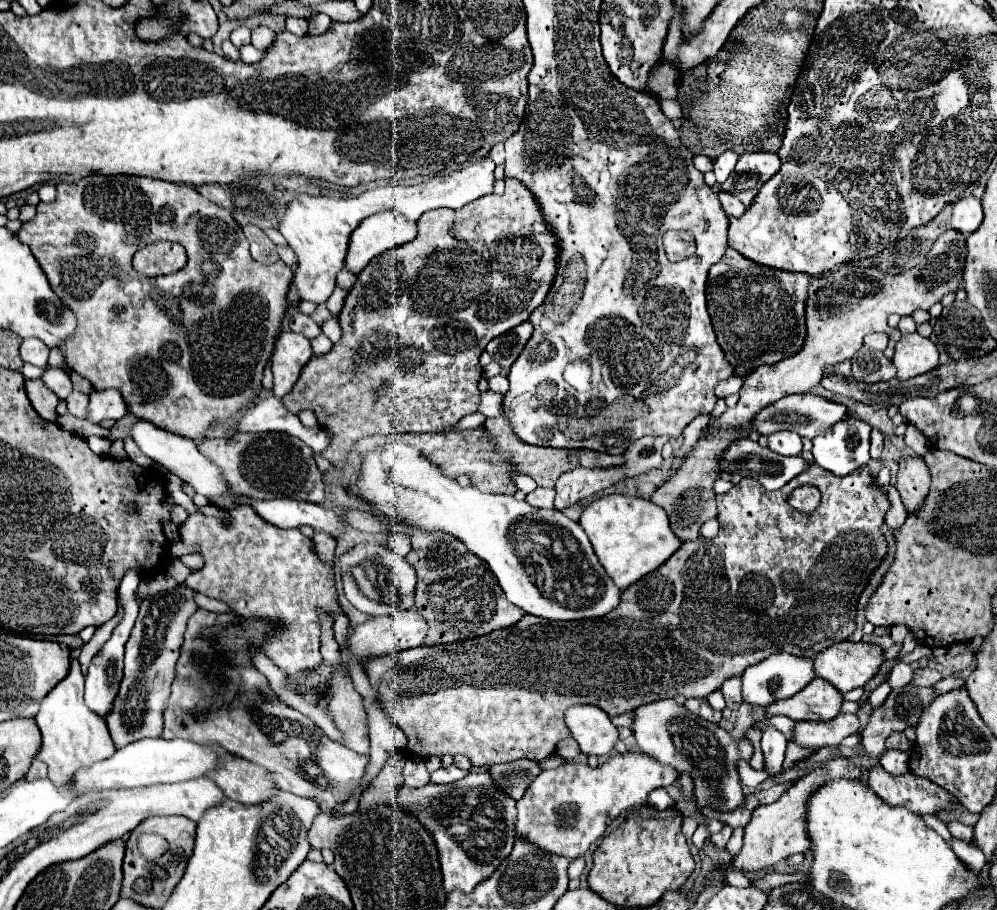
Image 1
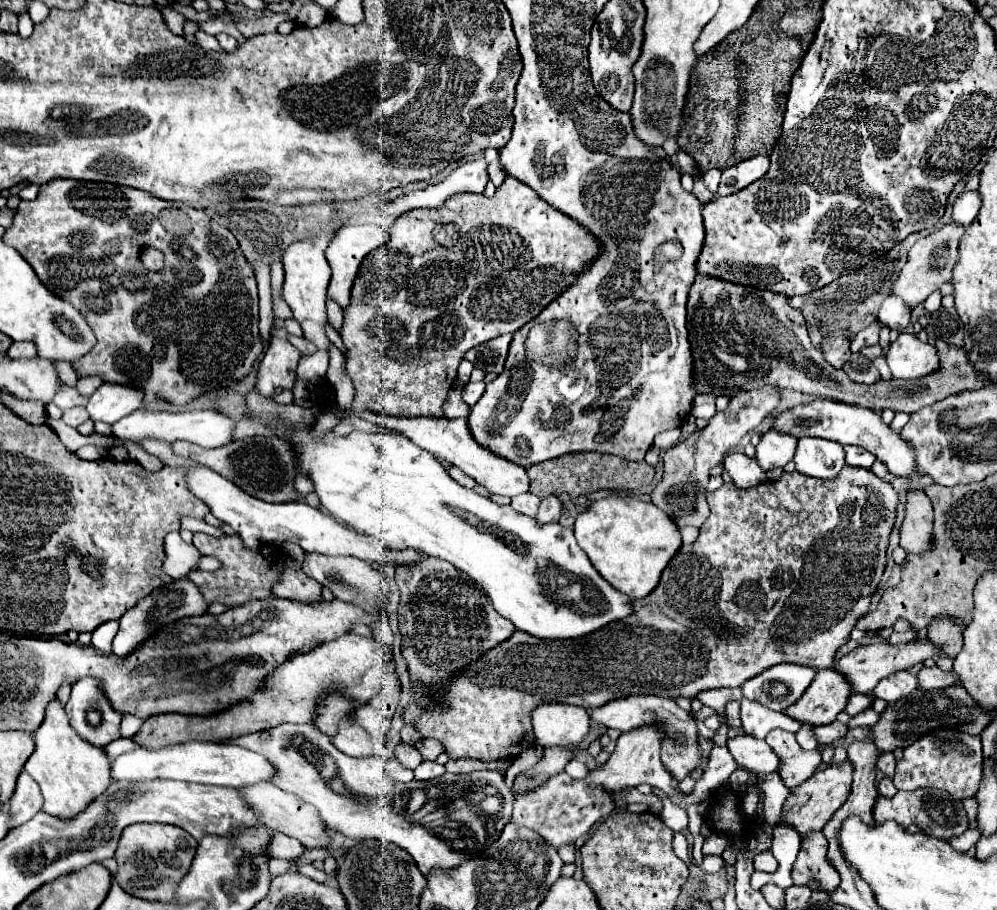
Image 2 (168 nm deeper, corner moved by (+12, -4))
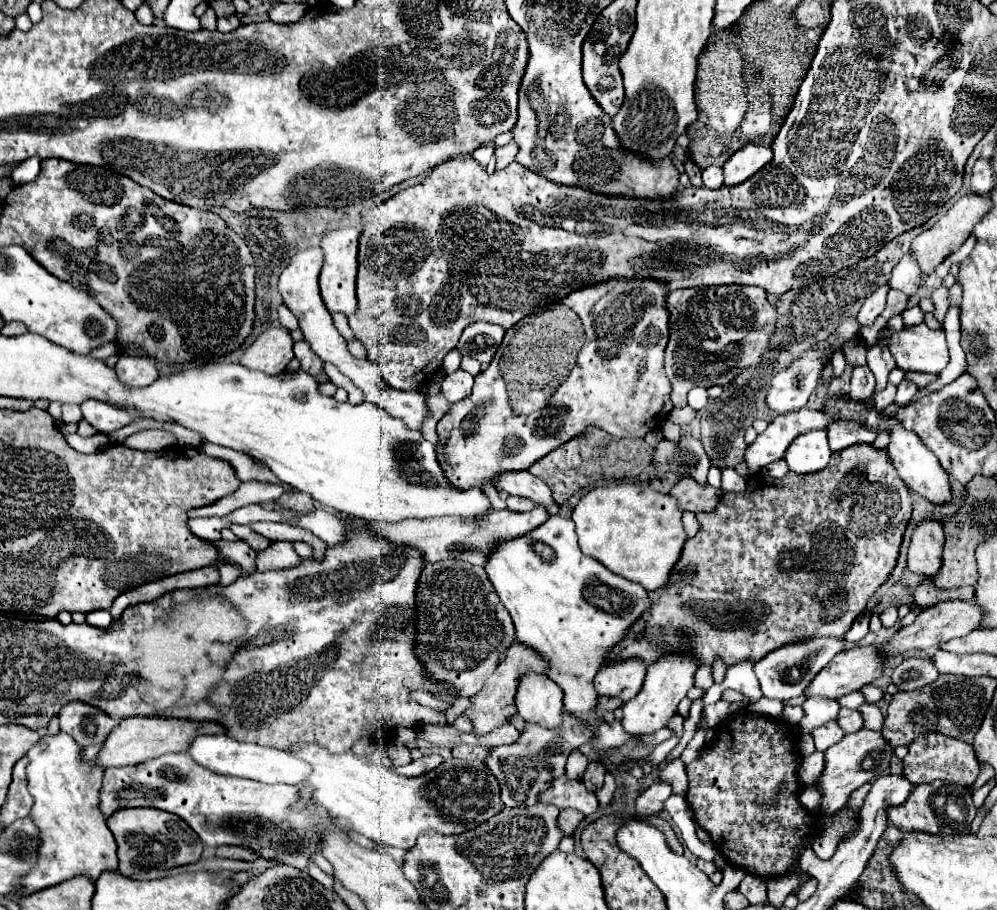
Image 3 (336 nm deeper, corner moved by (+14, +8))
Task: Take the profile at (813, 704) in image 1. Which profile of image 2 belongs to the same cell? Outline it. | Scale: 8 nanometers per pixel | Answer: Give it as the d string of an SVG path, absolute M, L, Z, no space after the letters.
M831 668L819 670L811 682L811 688L807 688L807 692L799 698L799 704L787 708L785 714L801 724L829 724L845 708L849 694L851 688L841 674Z

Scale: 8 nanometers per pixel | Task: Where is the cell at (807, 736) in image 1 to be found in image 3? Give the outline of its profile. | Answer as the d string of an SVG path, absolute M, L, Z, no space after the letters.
M841 708L837 722L843 728L843 732L857 732L863 728L863 716L851 708Z

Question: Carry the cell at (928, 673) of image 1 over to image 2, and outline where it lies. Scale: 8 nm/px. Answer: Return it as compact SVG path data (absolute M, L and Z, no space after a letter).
M923 666L917 674L917 680L919 680L919 688L921 690L933 690L933 688L945 688L945 686L951 686L951 684L957 684L957 676L955 672L943 672L939 670L937 666Z

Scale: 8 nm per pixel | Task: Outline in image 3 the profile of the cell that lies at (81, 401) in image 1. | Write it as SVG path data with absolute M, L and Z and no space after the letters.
M63 404L61 406L61 410L63 410L63 414L61 414L61 420L63 422L79 422L81 418L83 418L83 414L81 414L81 408L79 406L75 406L75 404Z

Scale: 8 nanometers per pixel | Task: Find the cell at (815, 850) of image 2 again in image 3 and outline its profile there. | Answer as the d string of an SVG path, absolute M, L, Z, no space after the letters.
M809 786L803 790L801 794L801 804L811 810L811 812L819 812L819 804L821 804L821 794L817 792L817 786Z

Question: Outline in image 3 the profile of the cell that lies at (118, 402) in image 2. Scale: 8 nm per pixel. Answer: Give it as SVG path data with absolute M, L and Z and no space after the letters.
M121 356L117 362L119 380L127 386L149 386L159 378L159 370L153 358L149 356Z

